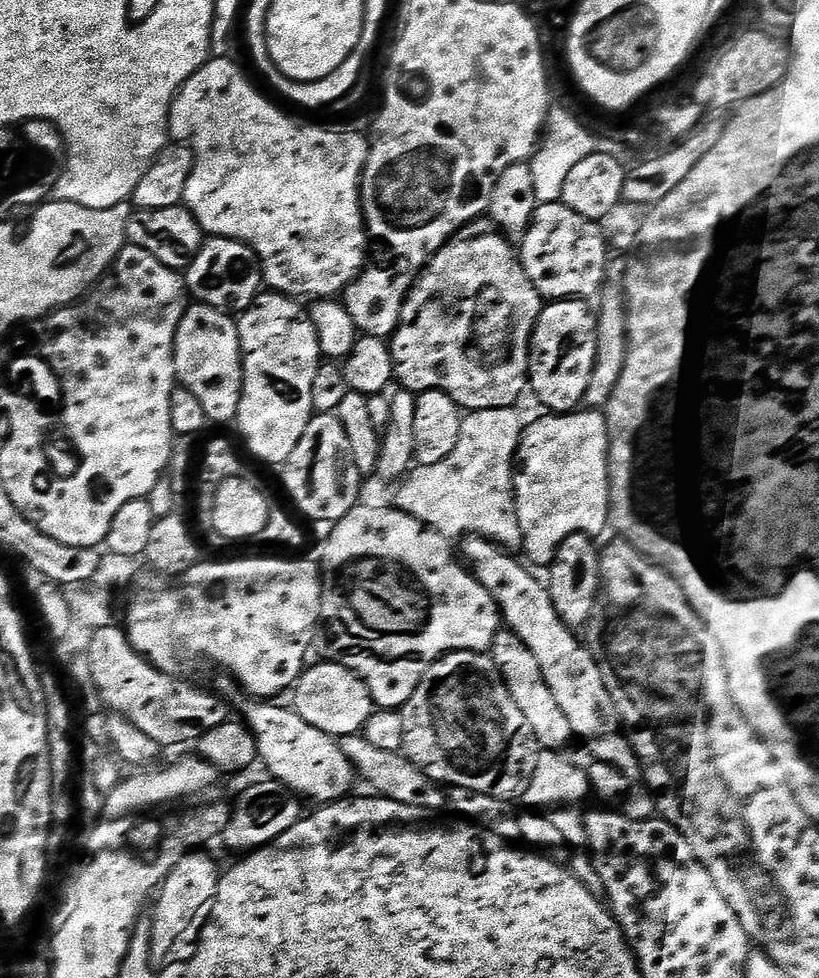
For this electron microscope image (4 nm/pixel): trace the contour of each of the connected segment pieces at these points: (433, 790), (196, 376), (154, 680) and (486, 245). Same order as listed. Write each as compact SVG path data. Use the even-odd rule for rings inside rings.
M363 734L345 736L342 747L346 758L356 770L356 775L361 781L372 784L371 791L375 795L383 796L385 800L402 802L411 808L420 808L425 814L436 814L440 807L445 807L446 792L435 780L431 780L414 762L410 762L403 751L391 752L378 750L378 746L370 746Z
M199 302L185 307L184 317L176 331L174 362L179 387L198 398L206 418L213 425L231 425L238 414L244 389L244 355L240 352L238 323L229 313Z
M115 623L91 633L86 657L90 673L99 687L99 699L115 713L126 717L138 730L150 734L161 746L188 744L200 740L206 730L222 726L230 719L229 706L215 691L195 688L188 680L175 680L175 675L153 668L145 657L132 649L128 633Z
M481 218L444 243L443 255L431 265L427 276L429 288L406 298L400 324L390 337L395 383L413 394L444 392L468 412L513 407L529 387L528 359L542 307L542 297L520 265L517 249L491 220Z

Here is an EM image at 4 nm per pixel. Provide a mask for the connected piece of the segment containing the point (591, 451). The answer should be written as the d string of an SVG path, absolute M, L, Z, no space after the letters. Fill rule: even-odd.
M573 410L563 414L544 414L541 420L529 423L516 451L512 489L516 491L518 526L522 526L522 552L528 555L529 565L547 569L556 561L560 544L579 532L599 538L604 527L607 529L610 524L607 415L600 410Z

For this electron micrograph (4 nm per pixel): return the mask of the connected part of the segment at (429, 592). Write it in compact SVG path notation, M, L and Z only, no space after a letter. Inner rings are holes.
M357 504L354 510L350 510L350 514L346 514L346 518L335 521L331 528L332 533L329 534L328 541L324 544L324 560L322 559L324 589L320 603L320 624L322 632L328 635L324 640L323 659L346 666L351 672L358 674L358 678L362 678L362 682L370 690L373 705L377 709L399 710L403 708L410 694L414 694L418 682L422 682L426 670L441 656L447 656L449 652L487 653L491 649L494 638L502 631L500 607L496 605L496 600L490 594L490 590L486 590L486 586L482 586L482 582L478 582L476 575L466 567L457 549L456 552L452 549L453 541L449 537L443 536L441 532L435 532L433 528L427 528L422 522L418 522L418 518L401 512L395 506L388 509L374 509Z

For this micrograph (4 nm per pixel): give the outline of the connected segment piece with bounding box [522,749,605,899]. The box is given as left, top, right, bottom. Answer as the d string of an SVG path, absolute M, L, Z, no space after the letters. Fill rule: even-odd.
M543 749L540 752L538 763L534 768L534 776L530 786L527 787L526 794L522 797L522 802L529 809L545 810L550 822L553 822L554 826L561 831L565 843L570 848L571 846L578 848L574 852L570 870L590 890L590 894L603 899L605 895L602 878L597 874L596 865L587 848L588 835L585 830L585 813L580 810L586 796L589 796L591 791L588 773L583 767L578 768L562 756L564 755L555 749Z

